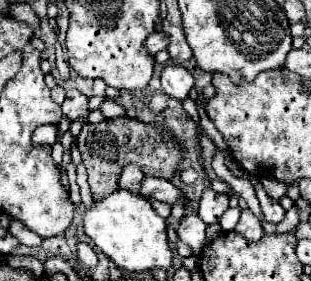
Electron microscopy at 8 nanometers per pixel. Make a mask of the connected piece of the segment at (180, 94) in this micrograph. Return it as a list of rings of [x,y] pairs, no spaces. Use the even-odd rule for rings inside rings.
[[[165,65],[163,73],[161,73],[161,85],[163,85],[163,91],[177,99],[177,101],[183,101],[187,99],[189,91],[193,89],[193,75],[181,67],[181,65]]]

